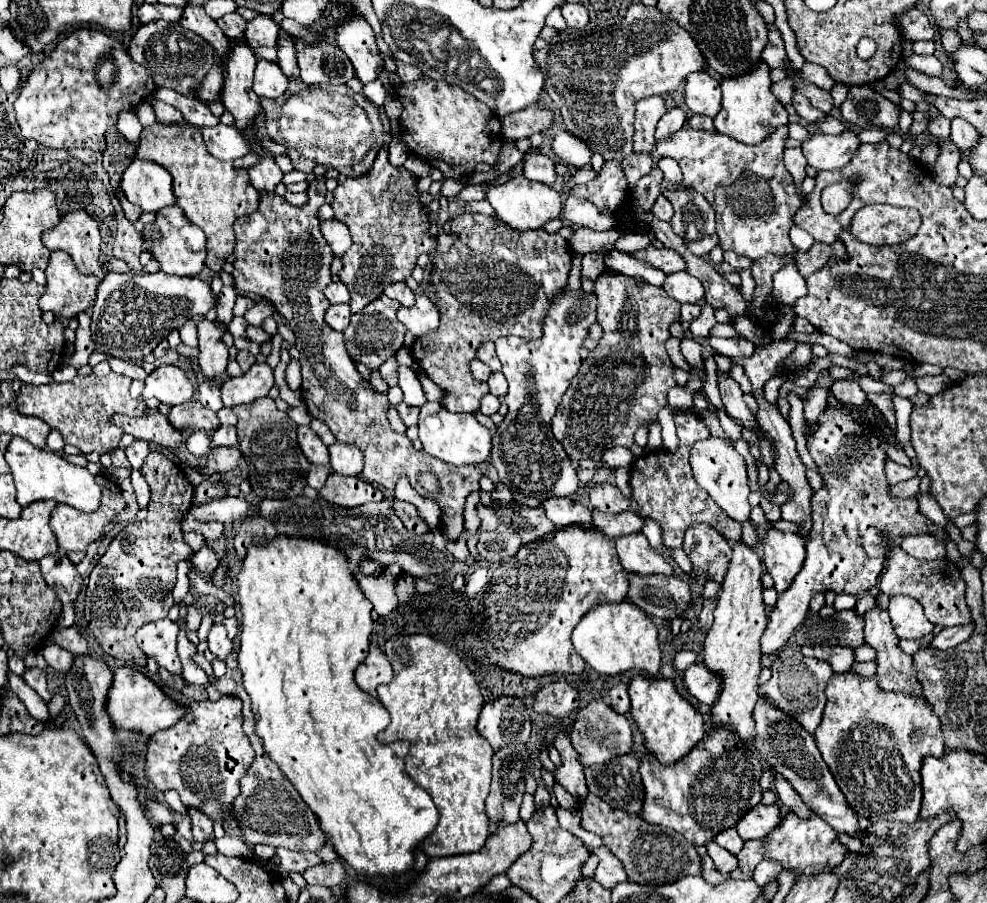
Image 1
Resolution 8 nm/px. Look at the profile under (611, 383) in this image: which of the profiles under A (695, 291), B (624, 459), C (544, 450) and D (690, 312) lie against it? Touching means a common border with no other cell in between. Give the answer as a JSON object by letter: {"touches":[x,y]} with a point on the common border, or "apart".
{"A":{"touches":[669,295]},"B":{"touches":[612,448]},"C":{"touches":[555,413]},"D":{"touches":[679,313]}}

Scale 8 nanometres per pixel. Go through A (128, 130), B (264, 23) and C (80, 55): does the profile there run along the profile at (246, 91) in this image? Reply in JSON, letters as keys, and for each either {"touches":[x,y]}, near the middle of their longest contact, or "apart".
{"A":"apart","B":{"touches":[251,47]},"C":"apart"}

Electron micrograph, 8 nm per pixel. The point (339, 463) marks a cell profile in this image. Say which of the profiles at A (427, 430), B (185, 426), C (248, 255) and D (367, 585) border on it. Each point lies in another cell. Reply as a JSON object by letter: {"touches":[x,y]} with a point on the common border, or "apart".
{"A":"apart","B":"apart","C":{"touches":[359,448]},"D":"apart"}

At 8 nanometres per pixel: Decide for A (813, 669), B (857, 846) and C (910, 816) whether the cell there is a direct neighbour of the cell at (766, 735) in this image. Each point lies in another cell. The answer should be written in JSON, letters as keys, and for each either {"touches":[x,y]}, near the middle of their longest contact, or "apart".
{"A":{"touches":[788,715]},"B":{"touches":[851,836]},"C":{"touches":[834,777]}}

